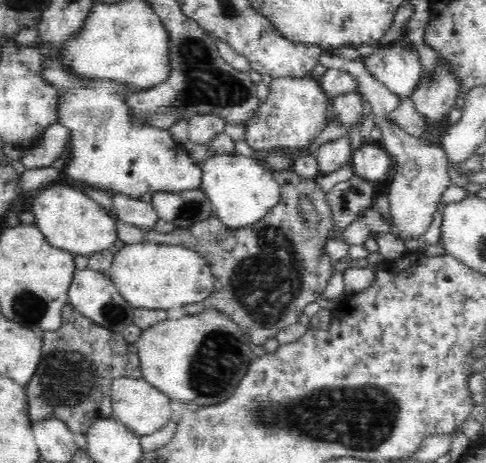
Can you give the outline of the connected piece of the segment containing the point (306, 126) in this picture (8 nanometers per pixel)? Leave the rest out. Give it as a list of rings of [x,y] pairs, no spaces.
[[[316,76],[274,78],[268,100],[259,102],[258,118],[252,124],[248,124],[248,128],[246,128],[246,141],[254,150],[266,150],[266,148],[304,148],[304,146],[310,144],[310,140],[318,132],[323,132],[323,129],[326,127],[330,106],[331,98],[322,90]]]

